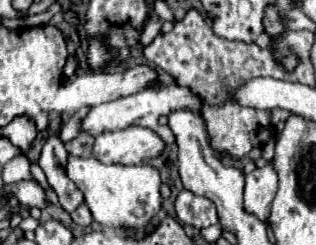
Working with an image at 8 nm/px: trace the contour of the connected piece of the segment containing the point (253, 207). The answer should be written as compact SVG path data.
M271 164L245 176L245 210L261 222L269 220L271 202L277 192L277 174Z

